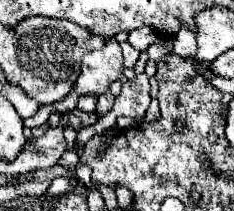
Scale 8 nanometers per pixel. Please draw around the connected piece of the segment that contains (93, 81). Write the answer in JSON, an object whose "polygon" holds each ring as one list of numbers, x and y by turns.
{"polygon":[[109,39,103,49,91,51,81,61,81,75,77,77,75,91,79,95,101,95,123,73,123,55,115,39]]}

